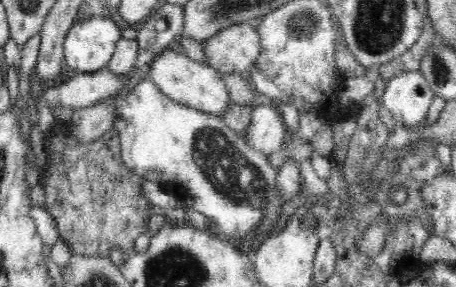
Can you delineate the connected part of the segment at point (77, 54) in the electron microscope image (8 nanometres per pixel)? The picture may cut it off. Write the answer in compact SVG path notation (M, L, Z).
M91 17L77 21L63 45L67 73L97 72L113 58L121 30L110 18Z

